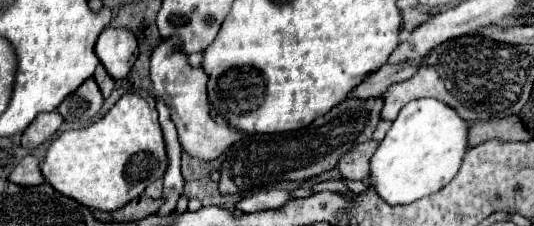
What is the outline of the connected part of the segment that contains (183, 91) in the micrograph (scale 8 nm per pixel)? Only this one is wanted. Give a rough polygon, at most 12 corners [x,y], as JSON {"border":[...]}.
{"border":[[176,40],[156,46],[152,94],[184,152],[214,160],[240,134],[210,118],[208,74]]}

